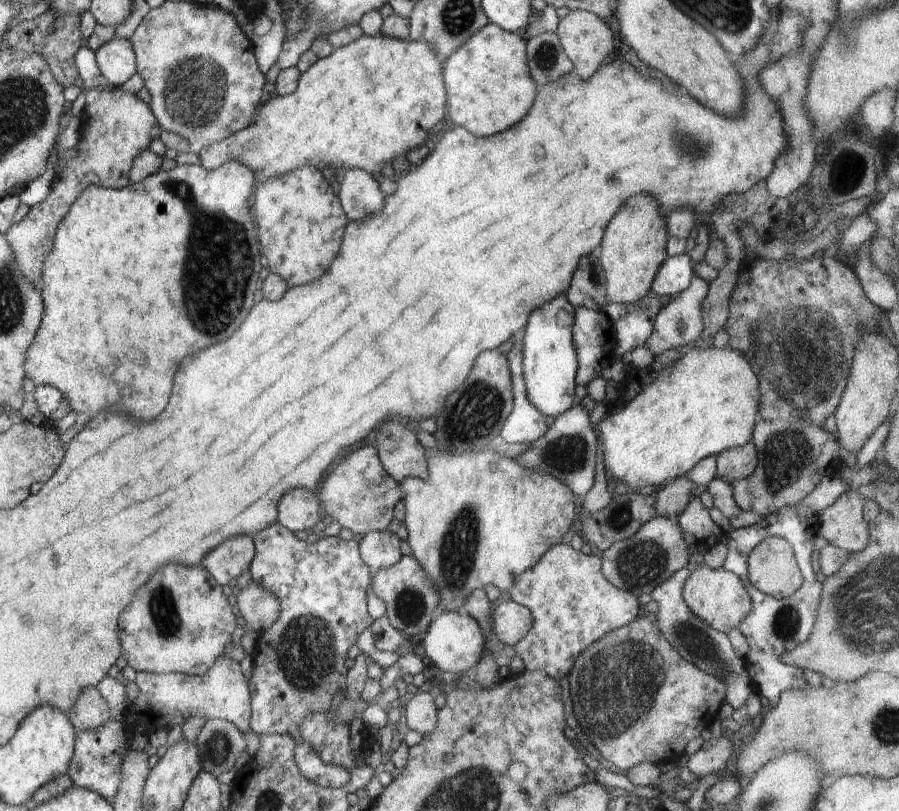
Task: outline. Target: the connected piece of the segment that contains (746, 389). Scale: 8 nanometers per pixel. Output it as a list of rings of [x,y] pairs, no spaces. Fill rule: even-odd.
[[[729,346],[690,347],[682,358],[655,375],[652,384],[642,389],[640,394],[597,424],[596,438],[597,442],[601,442],[598,457],[604,462],[604,468],[614,474],[614,482],[622,480],[622,484],[630,484],[635,491],[651,492],[670,480],[687,475],[699,460],[750,441],[759,419],[760,398],[758,378],[744,354]]]

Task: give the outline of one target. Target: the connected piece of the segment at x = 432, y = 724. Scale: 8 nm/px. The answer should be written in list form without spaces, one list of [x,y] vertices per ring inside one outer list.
[[[416,691],[406,705],[405,716],[410,730],[422,736],[430,734],[436,728],[438,708],[430,693]]]

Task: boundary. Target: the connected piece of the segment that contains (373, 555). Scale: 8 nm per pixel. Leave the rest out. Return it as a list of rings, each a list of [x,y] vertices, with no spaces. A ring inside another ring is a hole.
[[[389,529],[370,532],[359,542],[360,558],[370,570],[392,568],[403,557],[400,542],[398,536]]]

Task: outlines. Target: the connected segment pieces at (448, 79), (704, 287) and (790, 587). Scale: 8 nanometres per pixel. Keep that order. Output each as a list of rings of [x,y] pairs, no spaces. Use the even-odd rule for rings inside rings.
[[[494,23],[480,28],[443,64],[442,78],[448,90],[448,116],[470,134],[482,138],[516,124],[536,96],[536,86],[528,74],[526,41],[521,34],[502,30]]]
[[[692,277],[692,284],[688,290],[679,292],[674,297],[665,299],[661,305],[657,305],[658,314],[654,318],[654,328],[650,338],[645,342],[645,347],[652,352],[654,356],[660,356],[660,353],[672,348],[691,345],[702,336],[704,322],[702,322],[702,304],[708,294],[709,283],[703,278]]]
[[[768,536],[748,553],[748,580],[774,598],[792,596],[804,582],[792,546],[780,536]]]

